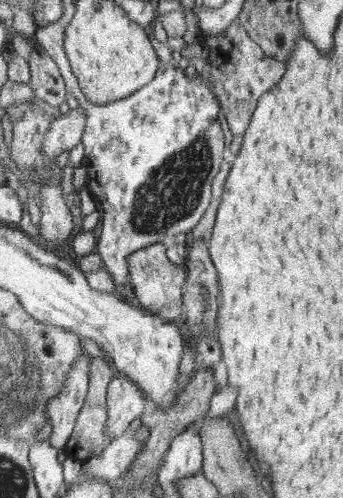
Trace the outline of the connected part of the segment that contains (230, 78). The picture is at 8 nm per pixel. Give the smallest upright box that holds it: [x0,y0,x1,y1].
[199,20,288,137]

